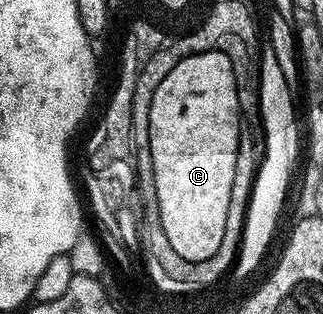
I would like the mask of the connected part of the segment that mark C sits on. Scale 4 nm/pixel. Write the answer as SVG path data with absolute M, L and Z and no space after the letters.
M215 49L183 58L155 91L150 109L150 149L159 215L167 241L183 259L211 259L223 243L240 130L235 71L227 55Z

